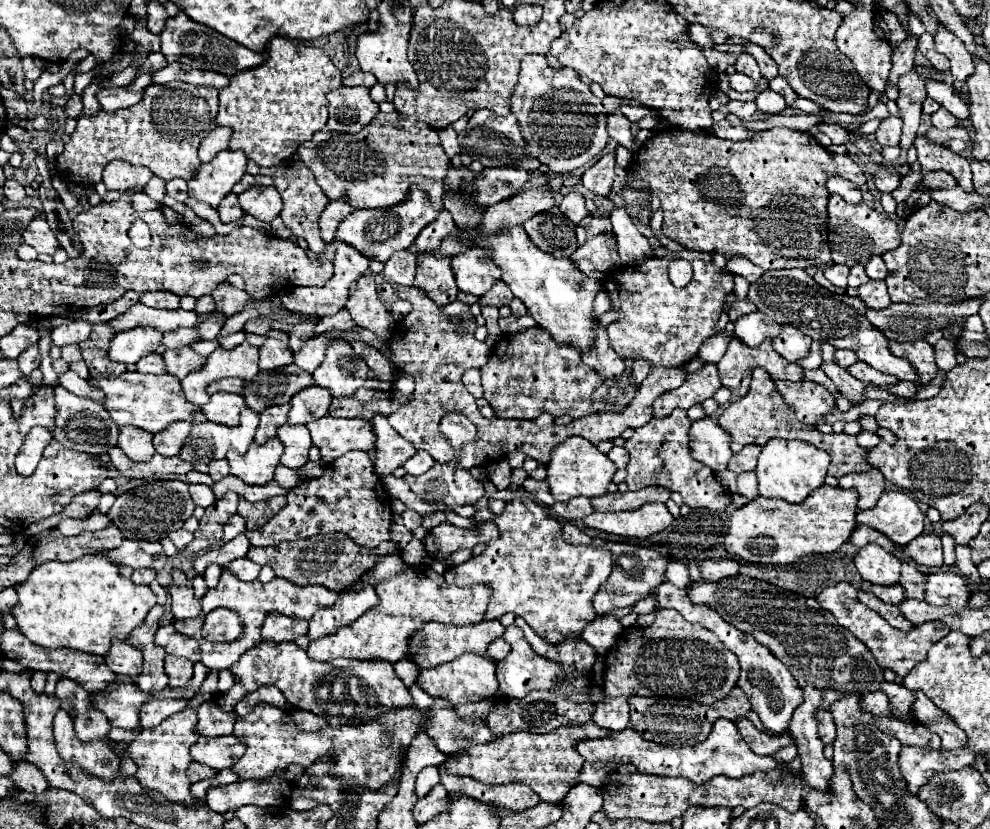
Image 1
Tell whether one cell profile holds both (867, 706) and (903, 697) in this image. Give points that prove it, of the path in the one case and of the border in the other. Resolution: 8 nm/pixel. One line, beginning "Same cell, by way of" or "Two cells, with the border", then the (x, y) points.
Two cells, with the border (881, 690), (882, 692), (885, 692), (886, 696), (888, 696), (889, 698), (889, 705), (893, 715)

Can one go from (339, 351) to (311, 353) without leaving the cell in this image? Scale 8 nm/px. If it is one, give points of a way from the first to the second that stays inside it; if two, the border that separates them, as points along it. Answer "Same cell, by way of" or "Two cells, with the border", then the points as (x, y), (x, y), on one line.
Two cells, with the border (312, 373), (324, 361), (328, 346), (333, 341), (345, 340)

